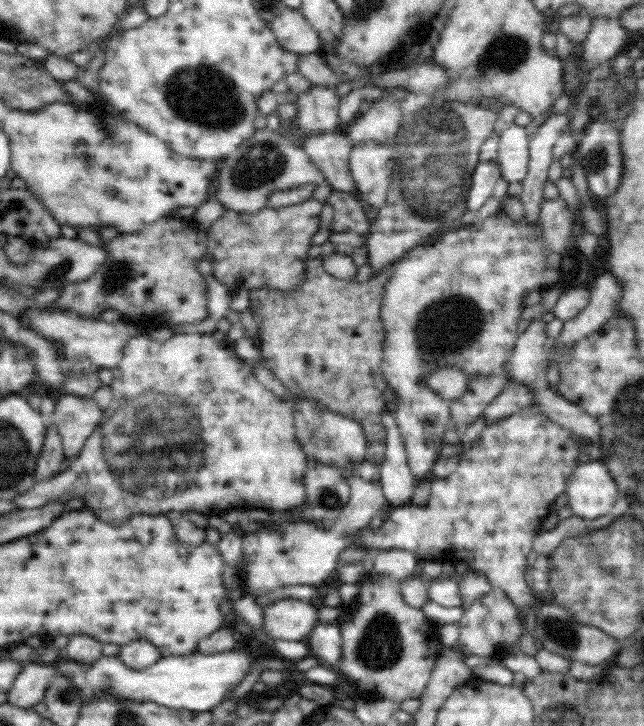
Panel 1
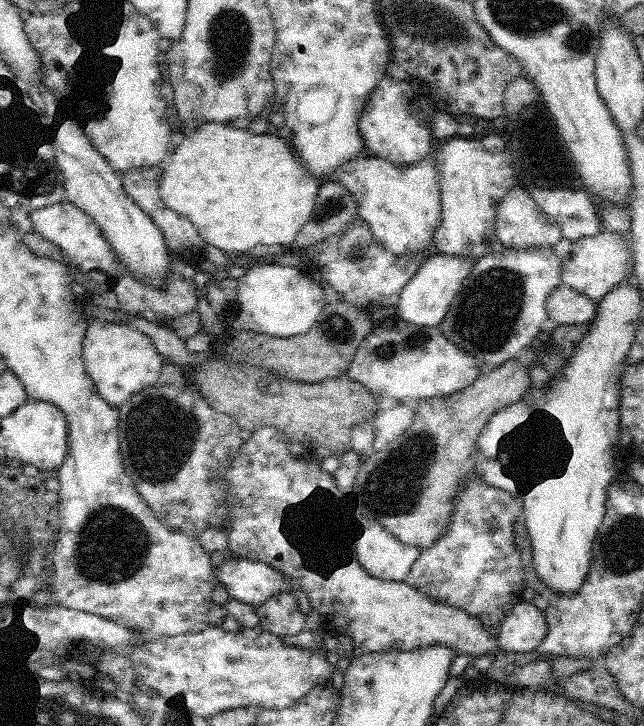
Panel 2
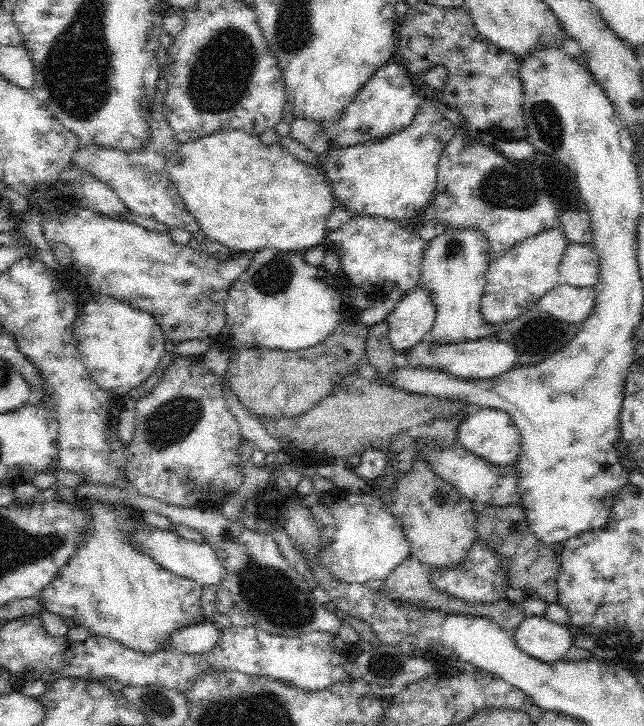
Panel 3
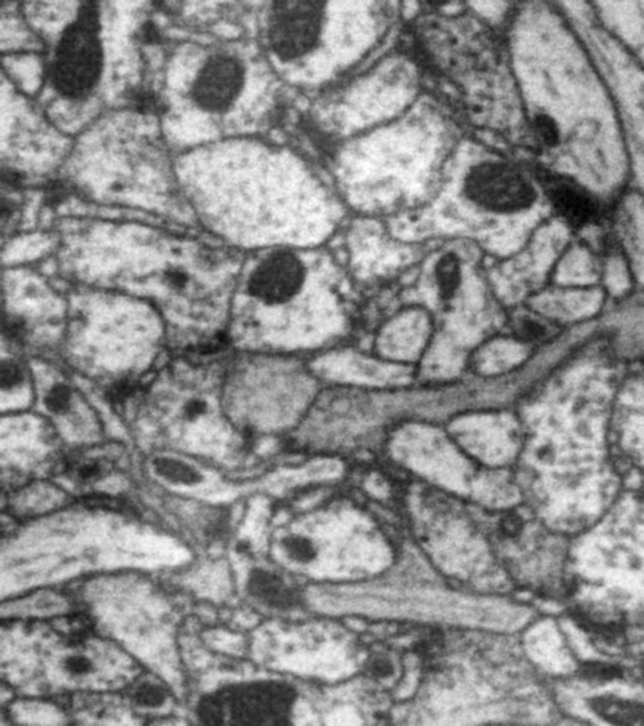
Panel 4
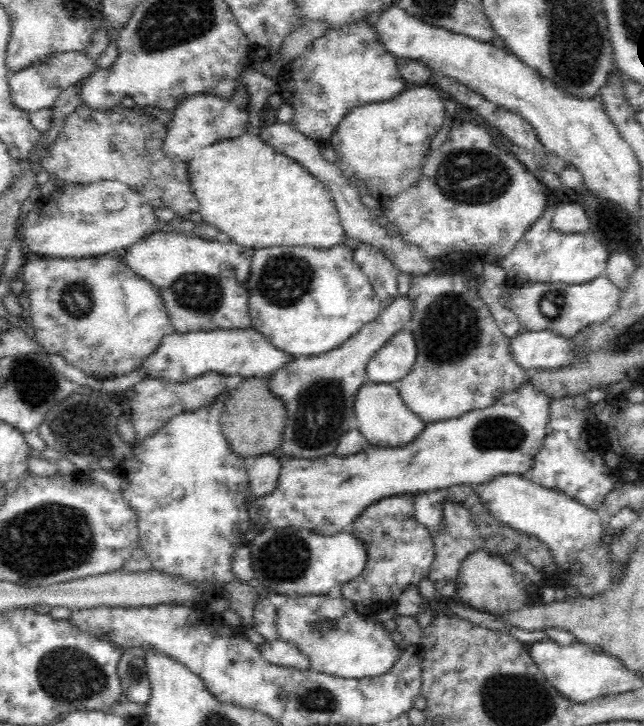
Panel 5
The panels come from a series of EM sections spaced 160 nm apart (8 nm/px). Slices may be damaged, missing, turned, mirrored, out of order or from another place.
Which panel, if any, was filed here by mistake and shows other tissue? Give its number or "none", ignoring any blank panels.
1

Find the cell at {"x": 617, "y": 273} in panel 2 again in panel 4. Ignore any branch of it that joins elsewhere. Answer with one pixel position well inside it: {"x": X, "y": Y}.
{"x": 579, "y": 266}

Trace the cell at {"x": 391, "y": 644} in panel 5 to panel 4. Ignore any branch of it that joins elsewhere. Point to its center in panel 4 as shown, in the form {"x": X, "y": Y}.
{"x": 320, "y": 651}

